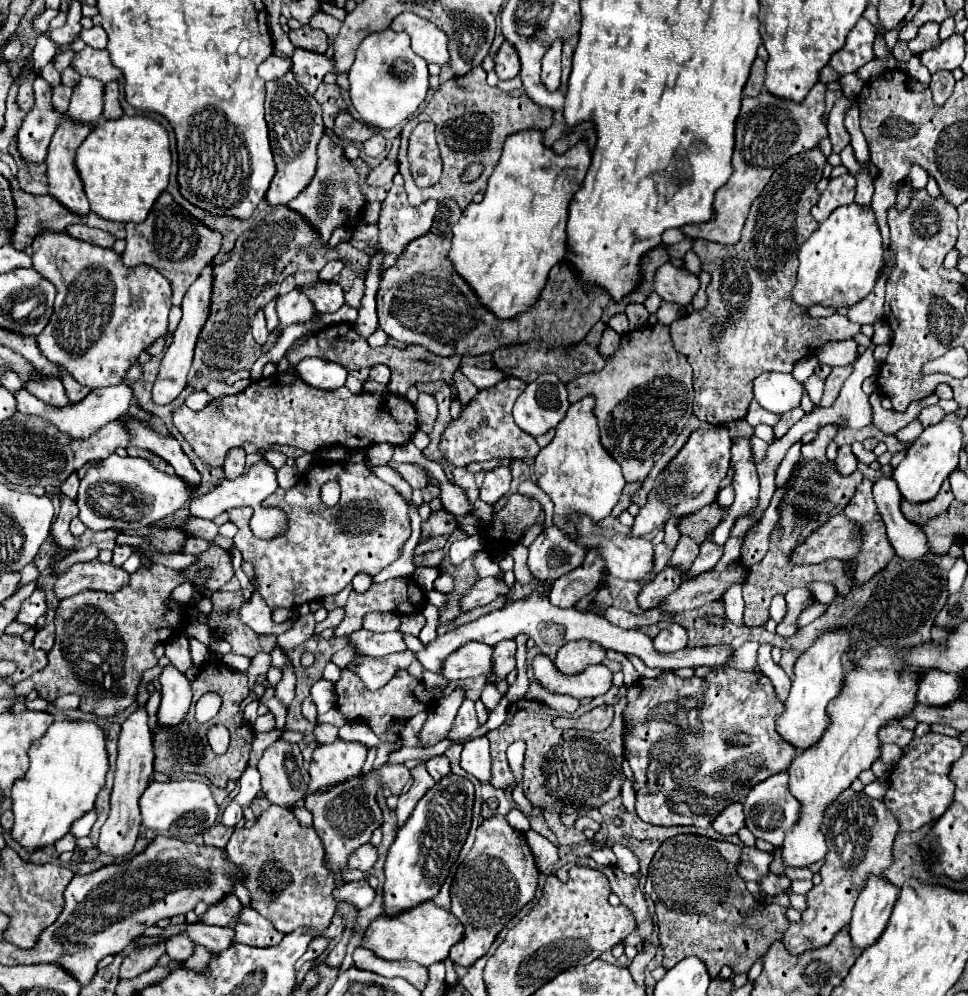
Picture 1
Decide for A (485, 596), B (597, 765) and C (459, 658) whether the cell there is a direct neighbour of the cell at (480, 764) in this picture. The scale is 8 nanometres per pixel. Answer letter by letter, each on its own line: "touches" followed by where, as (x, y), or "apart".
A: apart
B: touches (490, 757)
C: apart

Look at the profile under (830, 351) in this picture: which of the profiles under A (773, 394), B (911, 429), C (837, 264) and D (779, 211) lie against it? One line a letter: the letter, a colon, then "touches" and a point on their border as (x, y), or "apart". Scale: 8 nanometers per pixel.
A: apart
B: apart
C: apart
D: touches (832, 340)

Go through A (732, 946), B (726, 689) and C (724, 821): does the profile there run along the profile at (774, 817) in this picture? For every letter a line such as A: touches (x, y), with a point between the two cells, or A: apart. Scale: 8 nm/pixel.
A: apart
B: touches (761, 781)
C: touches (744, 813)

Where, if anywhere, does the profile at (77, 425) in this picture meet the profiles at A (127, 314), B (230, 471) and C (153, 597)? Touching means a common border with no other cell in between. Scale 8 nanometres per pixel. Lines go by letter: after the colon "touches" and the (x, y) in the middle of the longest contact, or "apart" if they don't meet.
A: touches (106, 386)
B: apart
C: apart

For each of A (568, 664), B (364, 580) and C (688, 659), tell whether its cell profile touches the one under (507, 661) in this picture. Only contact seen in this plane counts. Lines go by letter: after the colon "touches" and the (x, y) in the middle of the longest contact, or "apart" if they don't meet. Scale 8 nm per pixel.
A: apart
B: apart
C: touches (504, 639)

